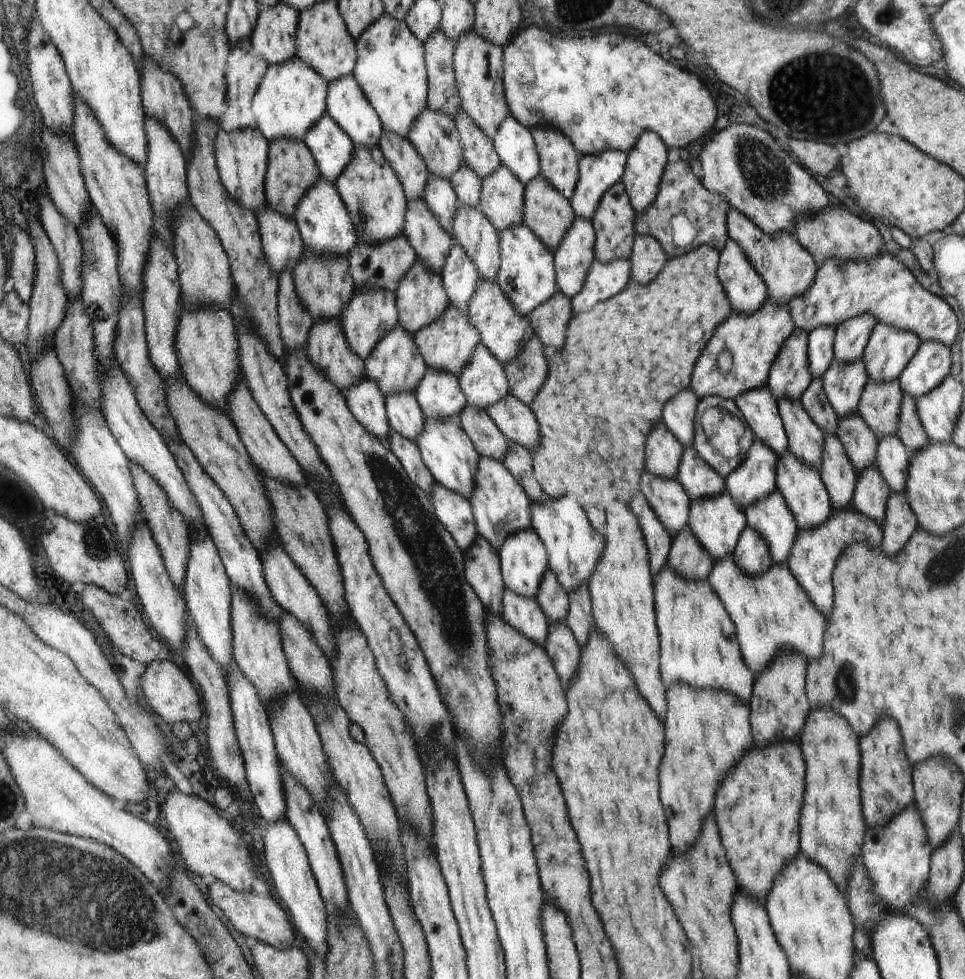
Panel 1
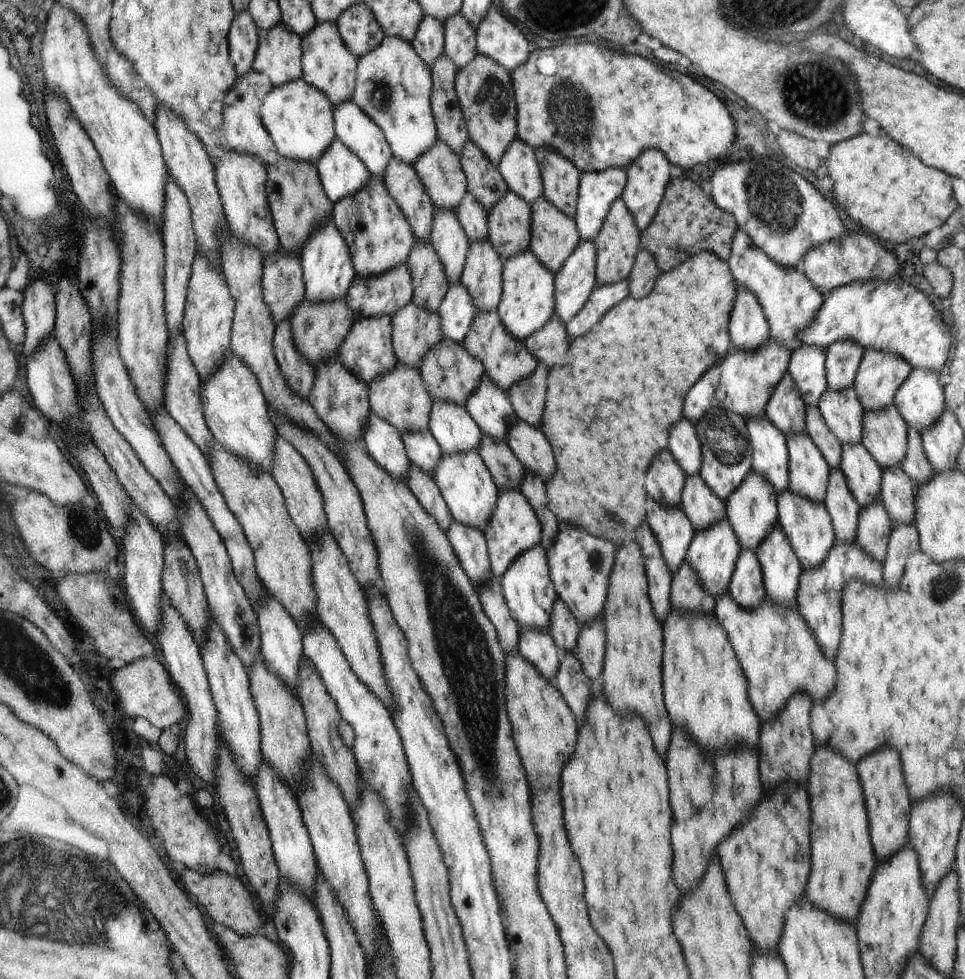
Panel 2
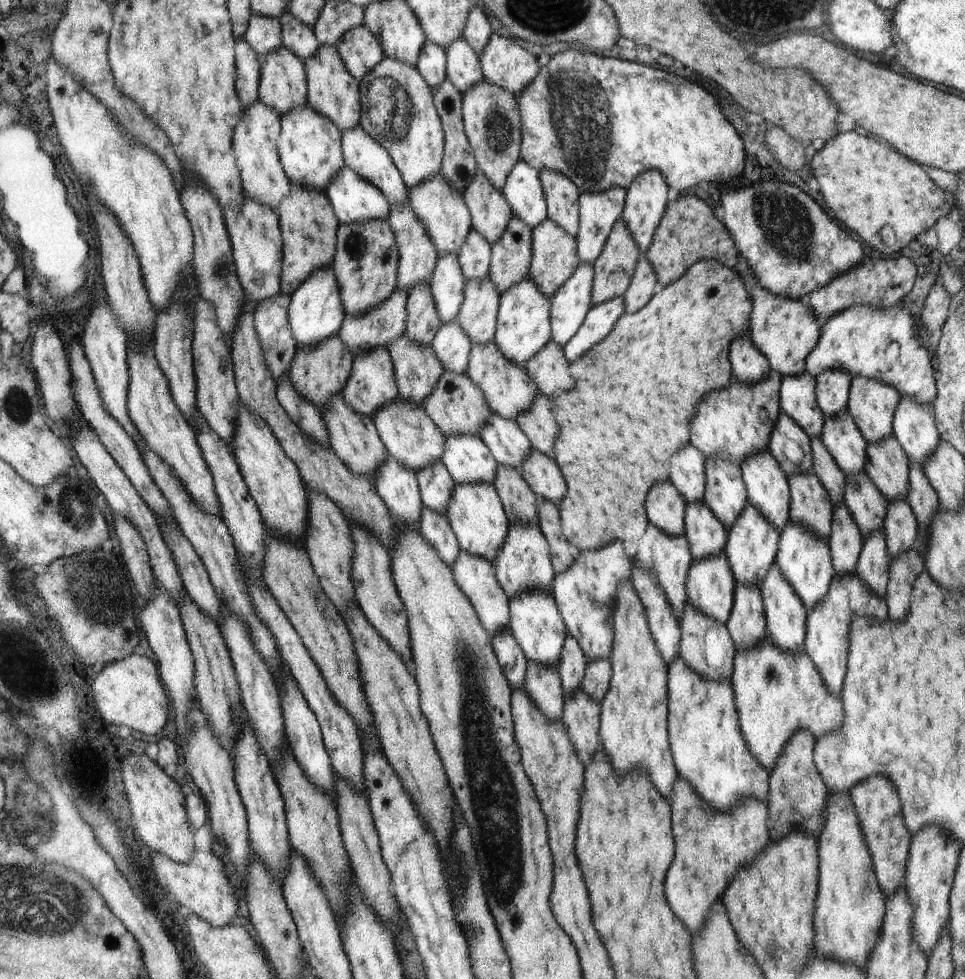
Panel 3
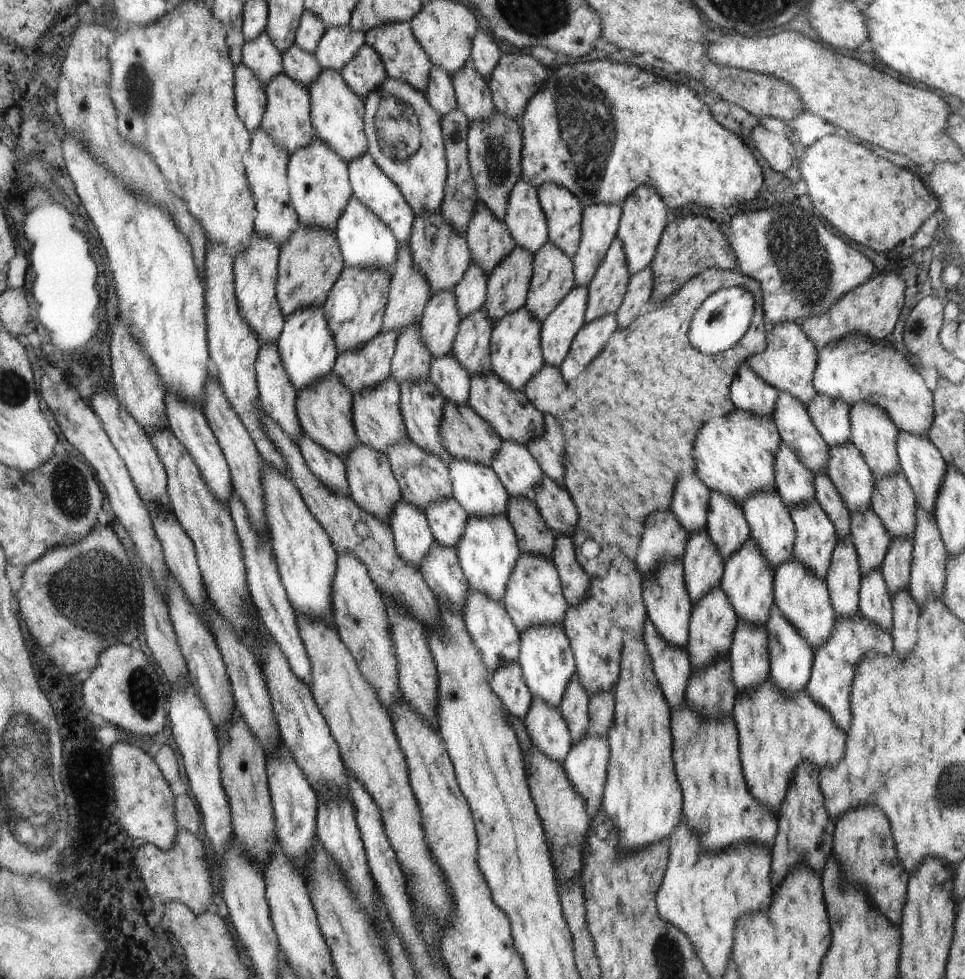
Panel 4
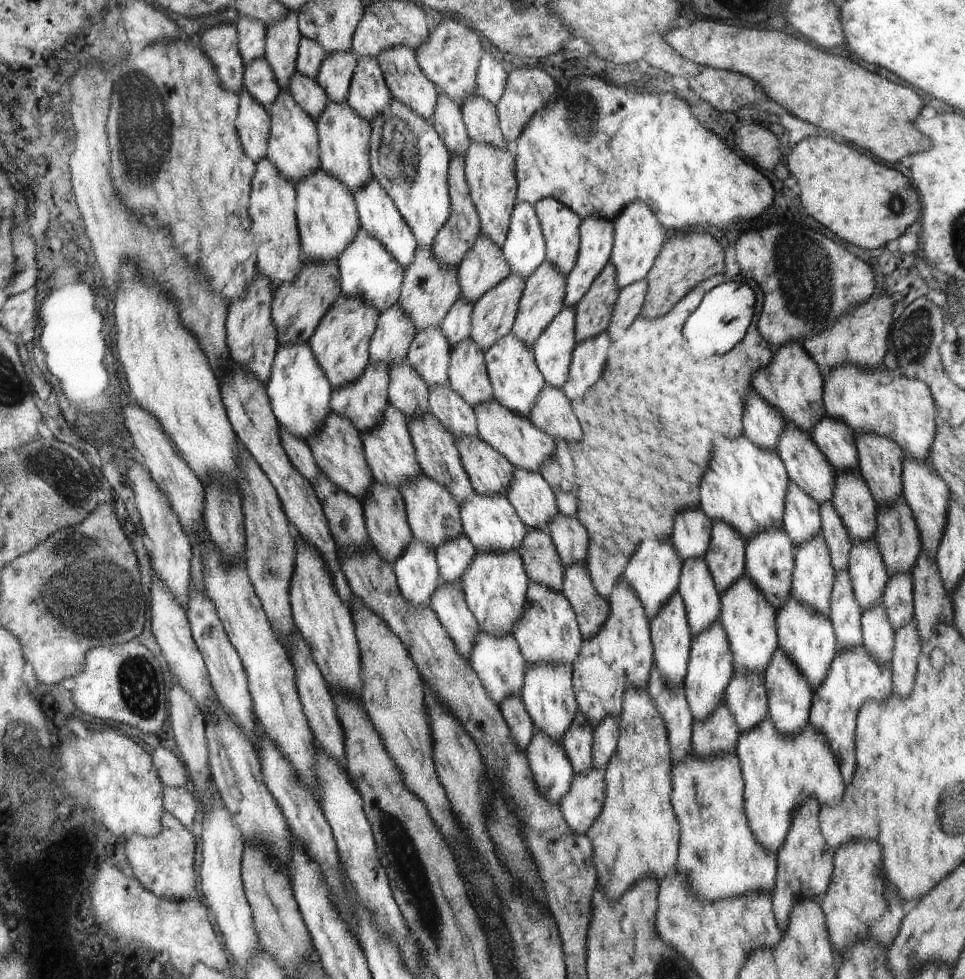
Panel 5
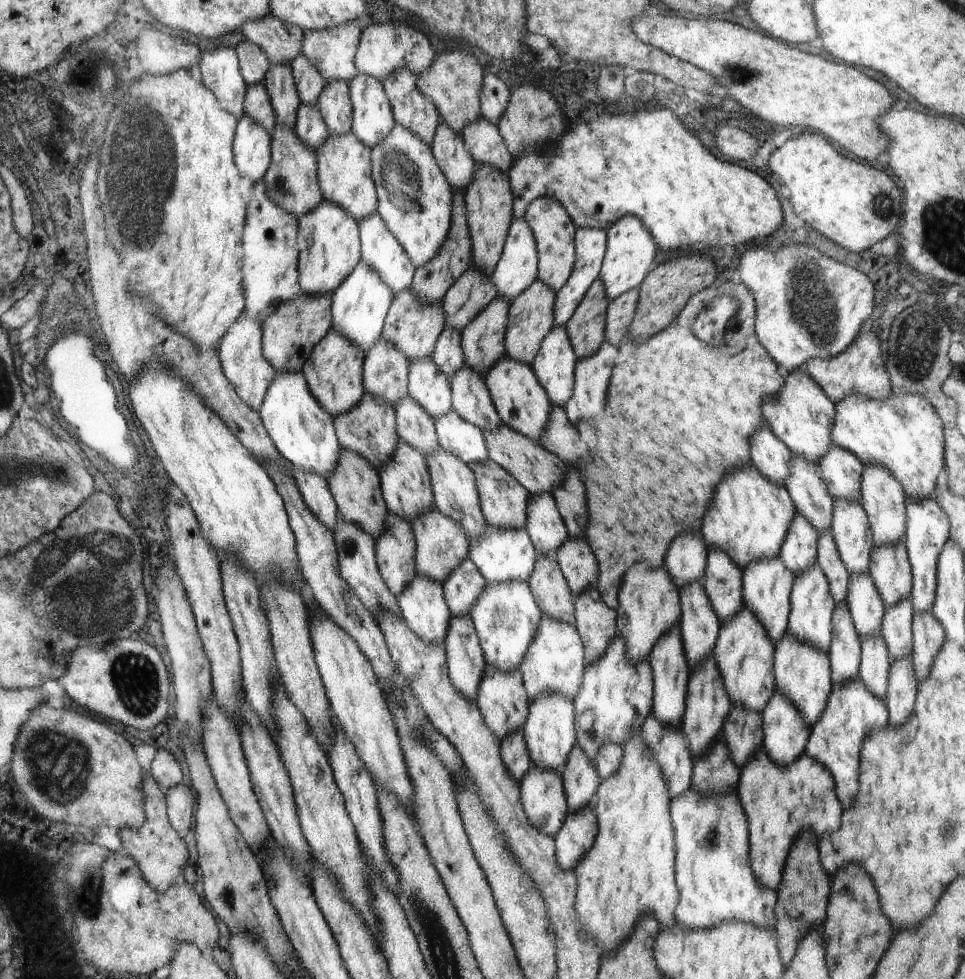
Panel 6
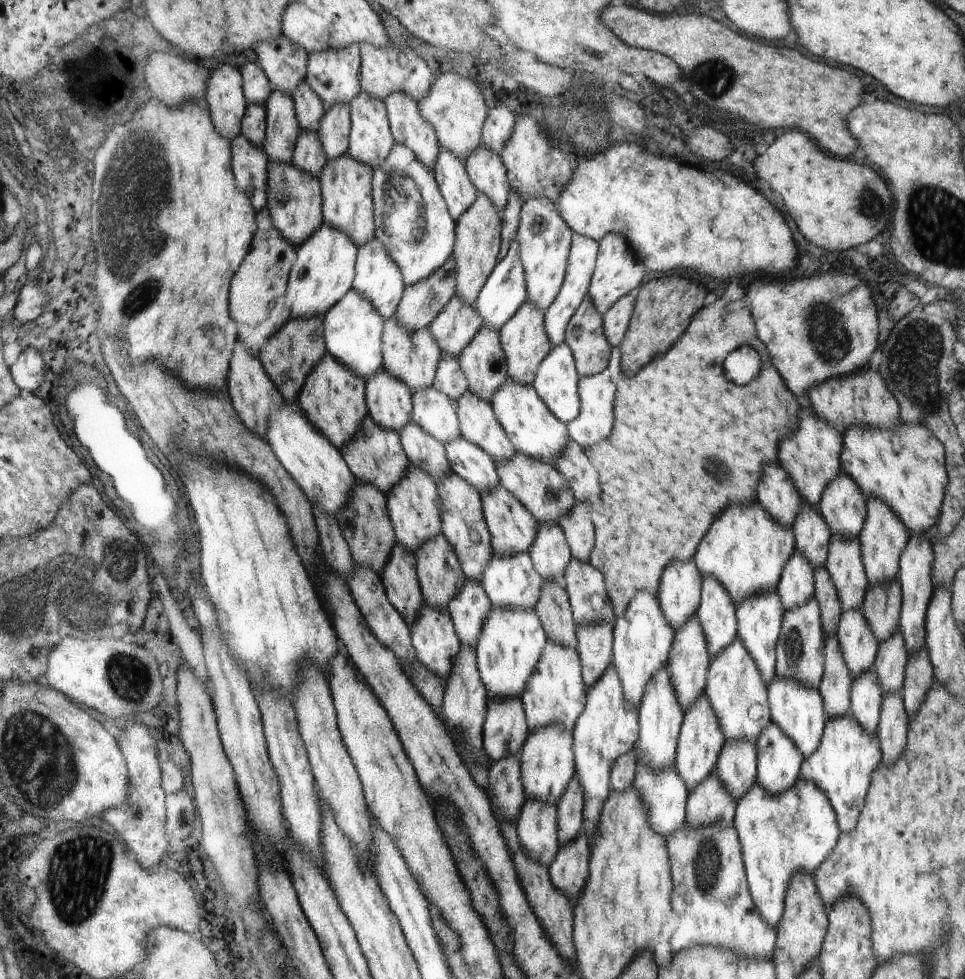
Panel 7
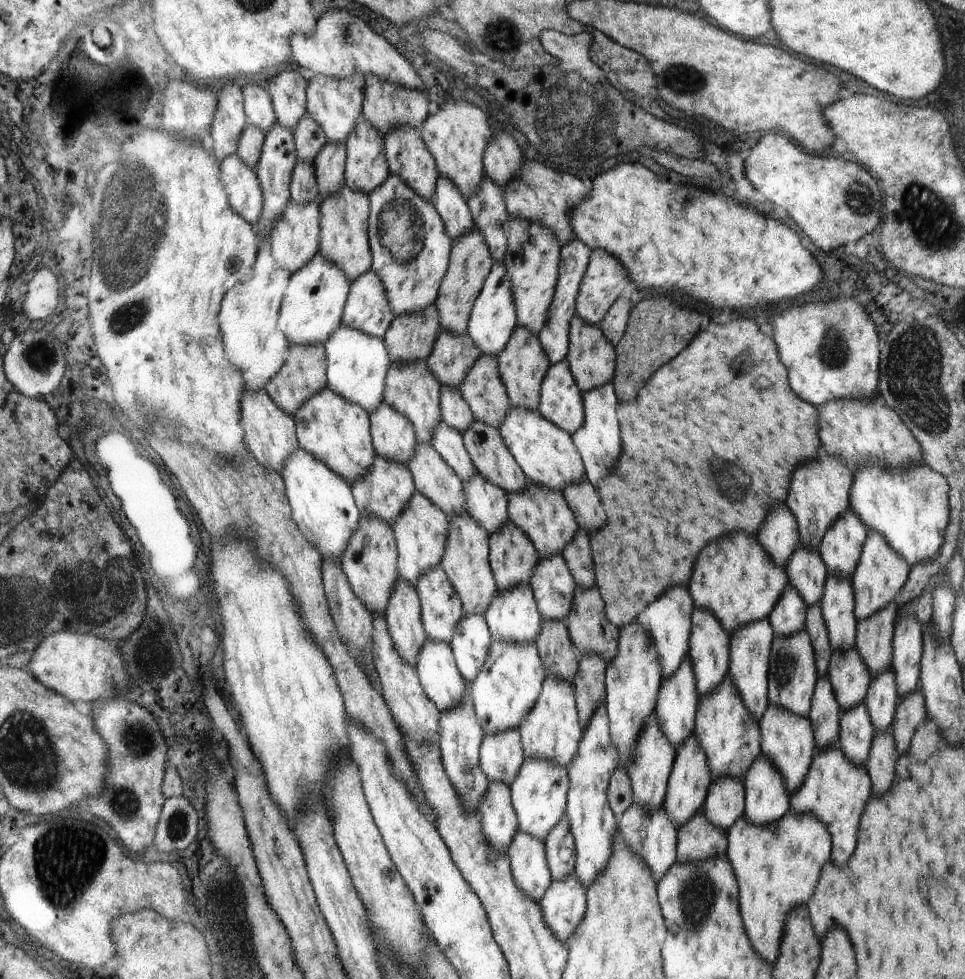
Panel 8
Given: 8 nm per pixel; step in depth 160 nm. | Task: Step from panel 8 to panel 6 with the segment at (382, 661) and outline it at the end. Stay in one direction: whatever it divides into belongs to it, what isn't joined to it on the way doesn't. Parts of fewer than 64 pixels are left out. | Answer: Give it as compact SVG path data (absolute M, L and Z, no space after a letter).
M337 512L337 514L337 523L333 528L333 537L339 556L339 569L342 578L350 585L350 588L353 588L362 604L373 614L374 618L384 609L394 611L400 615L395 596L385 585L384 579L378 570L375 559L375 538L370 533L362 530L357 524L346 520L340 515L340 512Z

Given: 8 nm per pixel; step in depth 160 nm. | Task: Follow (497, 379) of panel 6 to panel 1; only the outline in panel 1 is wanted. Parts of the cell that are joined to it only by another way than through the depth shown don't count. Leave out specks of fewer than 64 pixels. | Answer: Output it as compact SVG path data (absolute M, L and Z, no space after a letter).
M523 223L500 231L499 235L499 265L495 281L506 293L507 297L519 310L520 314L528 316L536 306L548 300L558 290L558 277L555 272L554 252Z

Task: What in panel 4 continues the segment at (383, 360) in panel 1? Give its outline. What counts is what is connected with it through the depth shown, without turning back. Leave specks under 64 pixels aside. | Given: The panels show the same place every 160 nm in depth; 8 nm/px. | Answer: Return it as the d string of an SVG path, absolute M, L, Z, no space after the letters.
M408 438L403 443L392 446L387 452L387 457L403 497L424 512L425 508L431 507L432 503L438 503L440 499L450 499L450 496L453 496L450 464L440 454L430 452Z

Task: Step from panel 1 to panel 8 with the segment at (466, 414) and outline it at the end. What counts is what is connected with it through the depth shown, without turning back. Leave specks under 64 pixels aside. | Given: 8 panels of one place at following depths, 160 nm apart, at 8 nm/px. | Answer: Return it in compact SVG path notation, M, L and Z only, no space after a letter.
M543 620L535 642L546 676L552 673L572 681L579 667L579 653L570 638L565 621Z

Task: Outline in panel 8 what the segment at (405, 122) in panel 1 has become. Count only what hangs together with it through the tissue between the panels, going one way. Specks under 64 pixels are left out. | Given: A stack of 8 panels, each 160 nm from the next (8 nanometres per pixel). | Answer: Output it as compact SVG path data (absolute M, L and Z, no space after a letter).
M391 174L369 196L372 196L371 268L376 271L387 288L392 312L395 316L400 316L424 311L438 298L439 288L450 270L454 240L447 232L446 225L432 199L429 201L421 197L400 178L399 174Z

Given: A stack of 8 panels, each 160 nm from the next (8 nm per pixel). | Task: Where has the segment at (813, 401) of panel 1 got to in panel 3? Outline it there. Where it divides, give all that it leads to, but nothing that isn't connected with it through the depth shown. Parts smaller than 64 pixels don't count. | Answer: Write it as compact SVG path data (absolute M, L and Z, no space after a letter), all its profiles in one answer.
M814 437L811 441L814 474L820 479L828 491L829 499L833 505L843 502L846 476L843 470L835 463L834 458L821 437Z

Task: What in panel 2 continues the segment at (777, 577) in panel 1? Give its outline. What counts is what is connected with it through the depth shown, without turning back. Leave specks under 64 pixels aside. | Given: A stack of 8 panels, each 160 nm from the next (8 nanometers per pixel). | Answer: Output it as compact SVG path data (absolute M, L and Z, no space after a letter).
M729 591L728 594L714 599L716 620L725 628L736 656L740 656L740 664L744 664L744 672L748 672L748 696L752 696L752 706L756 708L756 712L760 712L760 724L771 723L772 719L778 718L778 712L782 714L788 700L796 694L803 694L806 691L811 696L812 702L823 701L832 696L837 680L835 661L829 659L820 648L815 633L799 613L797 604L796 607L785 607L765 596L757 607L746 608L741 607Z

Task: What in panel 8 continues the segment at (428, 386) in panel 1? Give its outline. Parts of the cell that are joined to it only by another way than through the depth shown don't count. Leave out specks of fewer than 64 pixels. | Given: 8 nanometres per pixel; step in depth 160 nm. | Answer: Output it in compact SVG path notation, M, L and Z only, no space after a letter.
M516 583L515 587L498 591L492 604L483 612L491 629L491 640L507 640L534 643L542 628L544 620L539 611L538 601L535 599L534 589L530 583Z

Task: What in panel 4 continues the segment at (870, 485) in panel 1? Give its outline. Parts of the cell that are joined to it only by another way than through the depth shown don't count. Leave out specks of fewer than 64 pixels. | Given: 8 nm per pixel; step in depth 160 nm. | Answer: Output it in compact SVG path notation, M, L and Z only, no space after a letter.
M872 569L862 575L859 612L887 631L891 630L893 621L891 597L881 569Z

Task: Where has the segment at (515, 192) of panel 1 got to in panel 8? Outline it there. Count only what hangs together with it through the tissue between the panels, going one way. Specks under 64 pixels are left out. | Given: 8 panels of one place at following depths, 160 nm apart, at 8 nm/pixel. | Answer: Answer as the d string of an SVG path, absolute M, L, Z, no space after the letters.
M482 353L459 389L469 404L474 419L483 420L496 428L502 426L512 404L506 385L499 375L496 355Z

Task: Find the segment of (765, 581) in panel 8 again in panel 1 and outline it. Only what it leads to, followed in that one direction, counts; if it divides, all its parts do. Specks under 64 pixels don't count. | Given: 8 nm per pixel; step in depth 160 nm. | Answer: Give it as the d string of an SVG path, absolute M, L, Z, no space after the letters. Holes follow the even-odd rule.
M767 296L765 303L755 313L736 313L732 315L712 336L712 344L708 344L708 352L700 356L700 364L696 364L696 380L692 380L692 390L703 399L710 395L735 399L748 391L759 390L767 384L772 363L780 355L783 344L796 329L789 306L775 303ZM722 352L730 352L732 366L728 372L722 372L718 367L718 356Z

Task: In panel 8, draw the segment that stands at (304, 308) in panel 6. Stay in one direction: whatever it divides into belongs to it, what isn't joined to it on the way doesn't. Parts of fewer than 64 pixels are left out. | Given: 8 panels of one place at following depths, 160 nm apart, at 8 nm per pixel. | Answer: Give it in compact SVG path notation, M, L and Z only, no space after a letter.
M289 342L290 352L286 356L286 362L279 368L278 374L272 378L272 388L268 388L271 399L284 412L290 416L296 416L298 410L307 402L314 398L327 384L327 351L324 345L312 343L309 345L292 345Z

